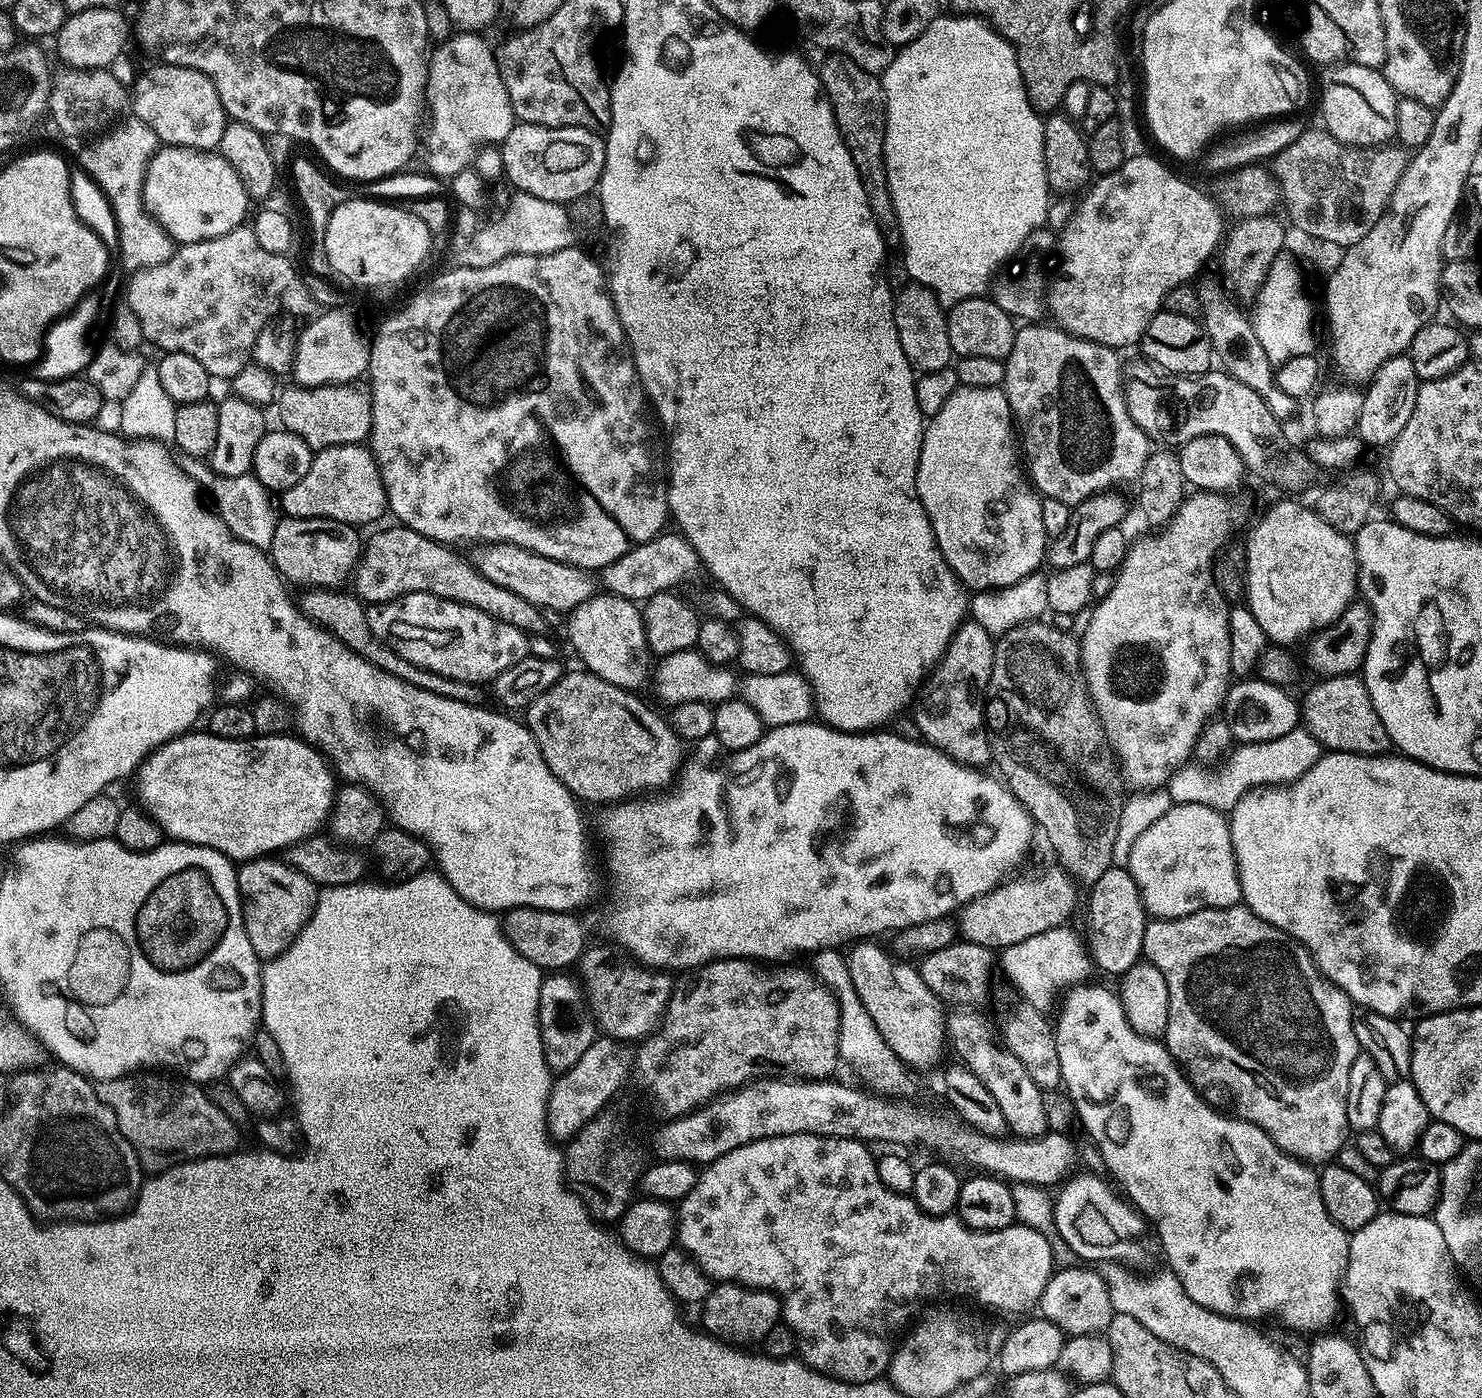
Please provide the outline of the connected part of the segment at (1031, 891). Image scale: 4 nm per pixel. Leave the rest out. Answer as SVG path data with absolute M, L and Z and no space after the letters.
M1059 866L1044 868L1033 876L1013 875L994 890L982 894L959 909L959 933L965 941L991 950L1001 950L1034 934L1065 927L1076 908L1077 881Z

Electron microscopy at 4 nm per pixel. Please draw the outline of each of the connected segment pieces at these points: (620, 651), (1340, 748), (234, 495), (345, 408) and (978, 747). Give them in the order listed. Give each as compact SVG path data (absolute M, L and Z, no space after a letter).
M597 594L571 612L566 620L568 640L583 667L619 688L640 690L654 672L654 657L646 642L641 609L633 601Z
M1359 675L1330 677L1316 683L1304 700L1302 696L1302 724L1320 745L1334 752L1353 752L1359 756L1383 756L1393 747Z
M200 458L185 459L182 468L205 493L212 493L214 510L232 536L254 548L271 549L278 516L274 514L268 489L258 482L255 475L219 476Z
M353 382L351 384L327 384L321 388L301 388L299 386L291 386L279 393L278 405L280 404L280 420L285 429L294 434L298 434L298 438L302 438L302 442L306 442L306 446L310 446L314 450L321 448L333 448L334 446L346 446L347 444L364 444L372 434L372 389L367 383Z
M965 619L948 643L940 663L921 683L910 708L910 712L916 715L916 728L921 732L917 733L960 764L984 766L992 758L984 706L995 653L994 637L982 630L978 622Z

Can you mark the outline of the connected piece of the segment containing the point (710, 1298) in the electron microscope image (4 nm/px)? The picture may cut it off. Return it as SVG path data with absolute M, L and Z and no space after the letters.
M713 1283L710 1294L699 1305L703 1331L723 1344L733 1346L756 1346L764 1341L766 1334L781 1323L780 1299L774 1292L761 1288L747 1288L745 1284Z

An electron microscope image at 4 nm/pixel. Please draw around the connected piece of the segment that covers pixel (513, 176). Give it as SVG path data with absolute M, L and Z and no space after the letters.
M516 122L498 151L504 163L503 175L508 176L516 192L563 205L568 200L582 199L591 188L593 191L604 168L604 140L585 128L551 128Z

